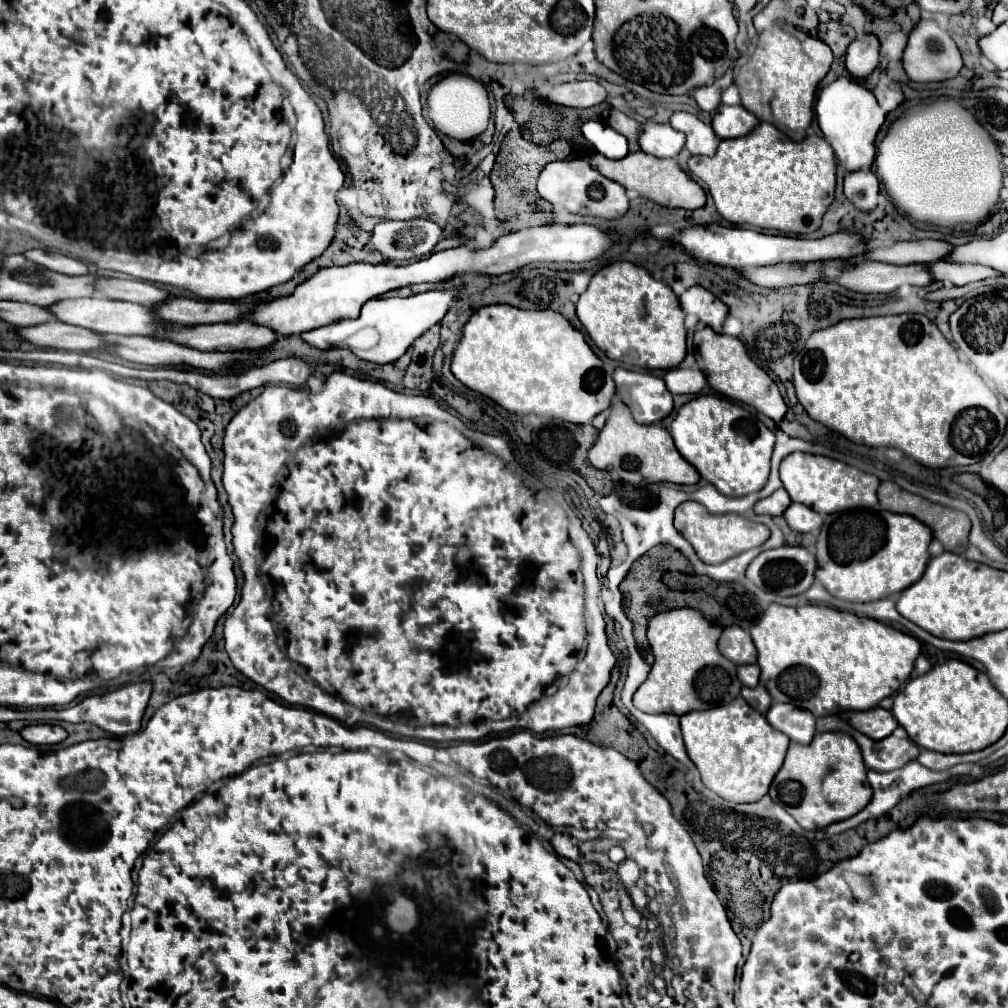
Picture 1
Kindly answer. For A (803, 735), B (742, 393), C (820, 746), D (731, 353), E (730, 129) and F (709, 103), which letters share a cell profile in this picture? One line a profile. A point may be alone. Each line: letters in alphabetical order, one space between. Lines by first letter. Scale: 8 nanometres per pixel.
A
B D
C
E
F

